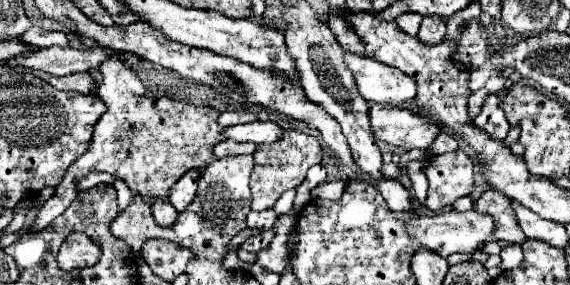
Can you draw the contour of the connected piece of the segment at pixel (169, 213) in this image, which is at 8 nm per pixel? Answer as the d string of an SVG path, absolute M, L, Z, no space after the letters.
M166 199L164 201L150 201L150 209L152 209L152 215L154 215L156 223L162 225L162 227L172 225L176 221L176 217L178 217L176 209Z

